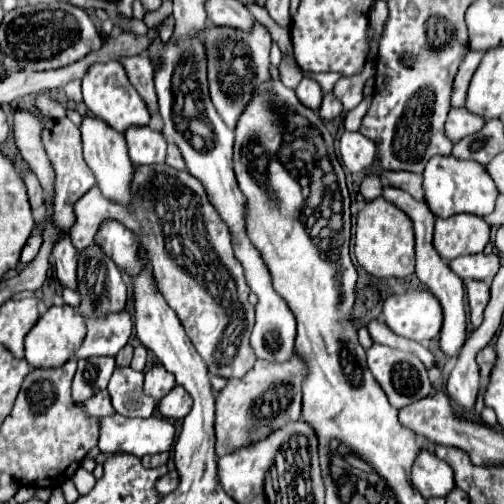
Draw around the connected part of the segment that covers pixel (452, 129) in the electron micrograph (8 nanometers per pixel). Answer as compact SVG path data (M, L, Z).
M451 108L447 122L445 122L445 136L455 144L457 140L463 140L465 136L479 132L483 128L485 120L477 114L471 114L465 108Z

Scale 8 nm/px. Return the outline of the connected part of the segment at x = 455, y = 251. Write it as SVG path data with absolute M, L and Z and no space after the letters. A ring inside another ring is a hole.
M455 214L451 218L437 218L433 246L445 260L463 254L483 252L491 238L491 228L483 218L473 214Z

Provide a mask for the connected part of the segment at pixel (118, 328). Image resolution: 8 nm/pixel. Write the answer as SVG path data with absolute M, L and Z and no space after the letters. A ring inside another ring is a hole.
M127 310L113 312L103 318L87 320L87 336L77 352L77 358L85 356L115 356L133 332L133 320Z

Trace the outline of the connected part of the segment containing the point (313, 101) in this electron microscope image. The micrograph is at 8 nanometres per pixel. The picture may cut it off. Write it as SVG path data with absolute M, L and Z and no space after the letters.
M303 78L297 86L297 96L305 106L309 106L313 110L319 110L323 92L321 92L321 86L313 78Z

